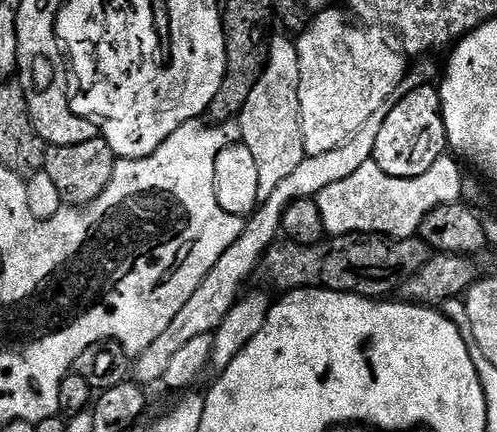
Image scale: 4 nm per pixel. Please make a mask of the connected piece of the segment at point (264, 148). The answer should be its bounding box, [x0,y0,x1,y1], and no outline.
[236,37,306,199]

